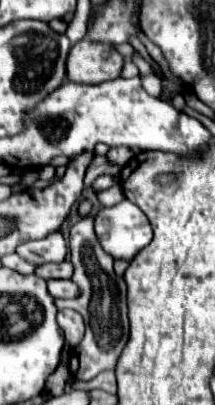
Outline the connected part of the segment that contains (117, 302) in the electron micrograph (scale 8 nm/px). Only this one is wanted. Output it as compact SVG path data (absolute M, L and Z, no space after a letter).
M94 213L86 215L70 229L70 261L74 263L72 281L78 285L80 295L74 299L56 299L56 307L74 309L84 317L86 335L76 345L70 357L70 373L80 381L90 381L98 375L98 361L118 361L124 345L128 343L128 307L126 307L126 281L112 269L114 259L102 249L94 233Z

